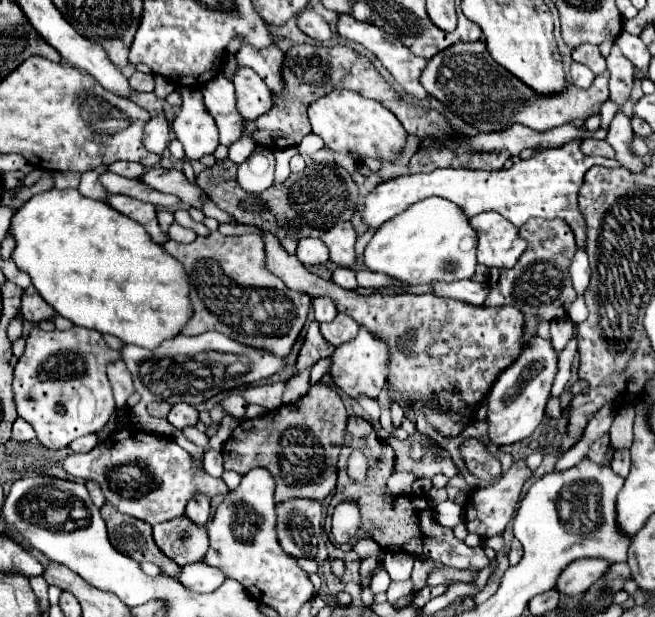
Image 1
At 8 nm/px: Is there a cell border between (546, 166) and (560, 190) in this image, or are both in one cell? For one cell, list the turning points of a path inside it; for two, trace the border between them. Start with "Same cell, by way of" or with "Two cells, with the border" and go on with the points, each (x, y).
Same cell, by way of (554, 183)

